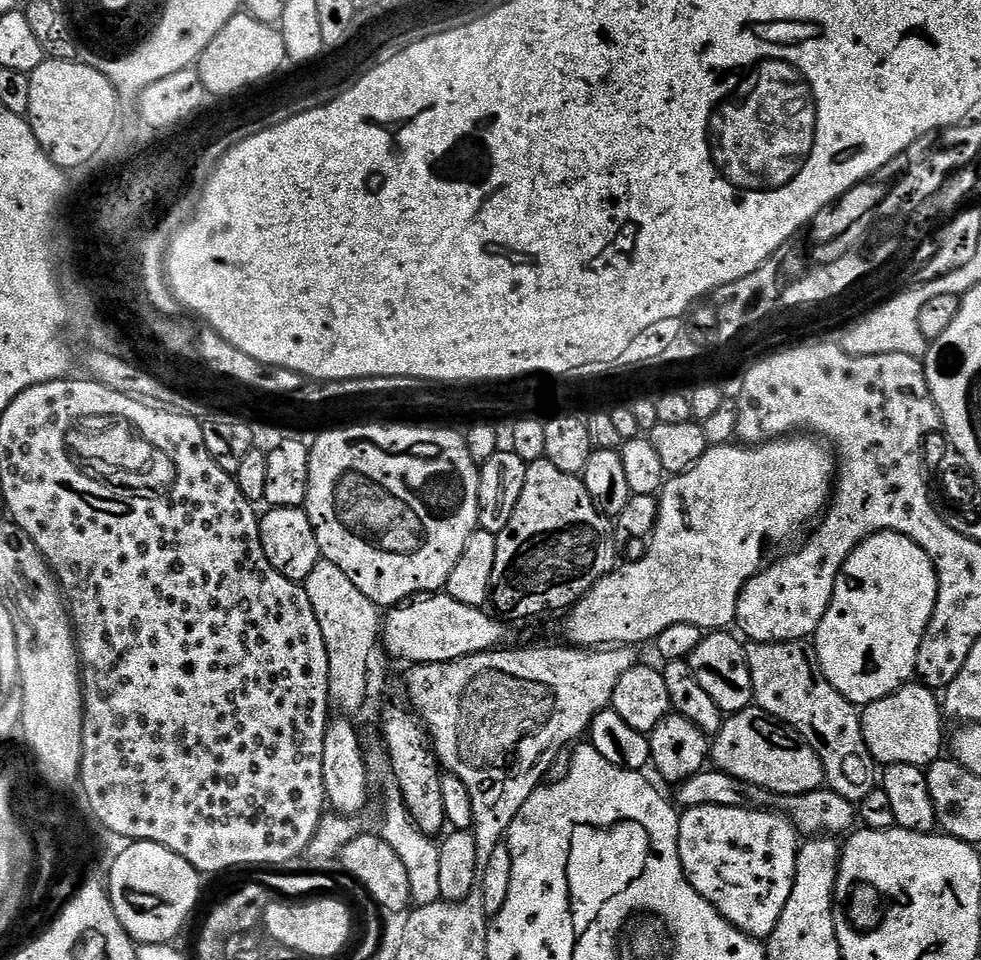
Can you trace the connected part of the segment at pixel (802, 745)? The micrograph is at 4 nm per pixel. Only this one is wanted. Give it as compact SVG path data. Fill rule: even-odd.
M755 706L731 713L725 719L719 732L711 741L710 760L717 769L732 776L741 785L753 784L756 788L765 788L766 791L773 792L773 797L776 798L804 795L807 792L823 789L826 784L824 767L815 750L793 728L788 727L787 724L781 724L770 713L763 712Z

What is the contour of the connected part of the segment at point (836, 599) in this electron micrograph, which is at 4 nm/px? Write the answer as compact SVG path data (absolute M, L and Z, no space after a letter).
M876 532L874 535L865 538L850 554L850 558L846 558L846 562L836 579L830 606L826 610L826 614L822 618L814 637L814 643L816 643L816 648L814 644L814 659L822 675L830 682L830 686L834 686L834 690L838 690L838 694L842 694L852 704L863 706L874 703L878 698L886 698L892 692L896 692L909 683L916 676L918 650L924 637L924 631L927 630L930 618L936 609L939 585L940 583L936 577L936 567L932 564L932 560L922 550L922 546L918 546L910 538L906 538L897 532Z

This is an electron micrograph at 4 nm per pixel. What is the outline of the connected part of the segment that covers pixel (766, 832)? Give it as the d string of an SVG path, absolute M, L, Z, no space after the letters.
M698 805L683 809L679 813L678 850L690 886L694 886L706 902L713 904L731 922L732 927L742 930L753 940L764 942L771 936L774 926L778 926L778 918L782 918L786 902L790 902L790 890L796 877L796 855L801 841L795 825L782 818L779 811L763 812L760 808L748 807Z

